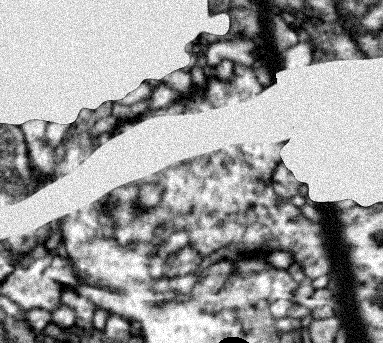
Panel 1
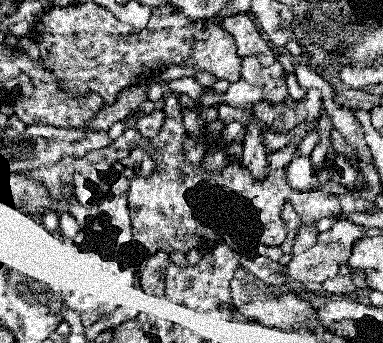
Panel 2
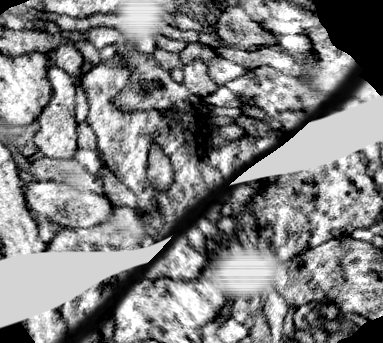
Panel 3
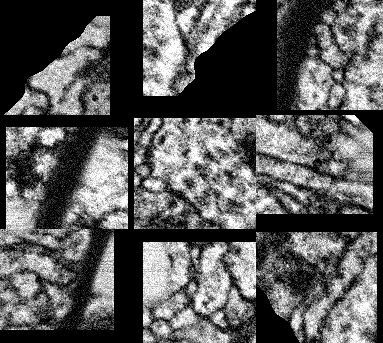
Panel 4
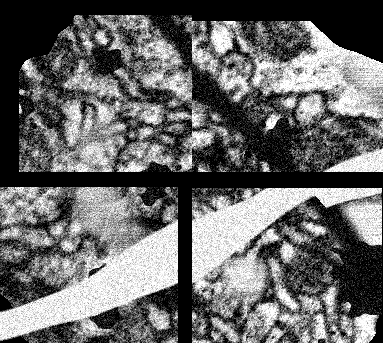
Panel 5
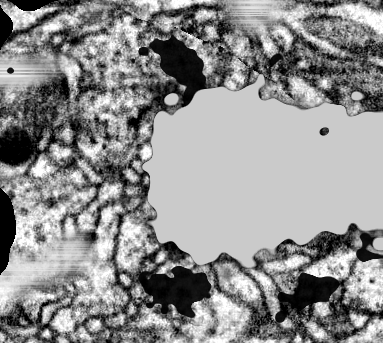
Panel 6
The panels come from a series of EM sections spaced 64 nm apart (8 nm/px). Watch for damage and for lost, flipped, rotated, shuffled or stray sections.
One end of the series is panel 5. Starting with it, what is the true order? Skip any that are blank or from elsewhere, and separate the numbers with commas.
5, 2, 3, 4, 6, 1

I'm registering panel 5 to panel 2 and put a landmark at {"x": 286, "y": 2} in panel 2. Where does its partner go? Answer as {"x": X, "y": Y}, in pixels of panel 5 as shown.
{"x": 330, "y": 114}

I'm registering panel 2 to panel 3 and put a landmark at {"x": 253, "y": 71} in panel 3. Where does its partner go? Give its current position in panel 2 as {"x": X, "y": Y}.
{"x": 235, "y": 44}

